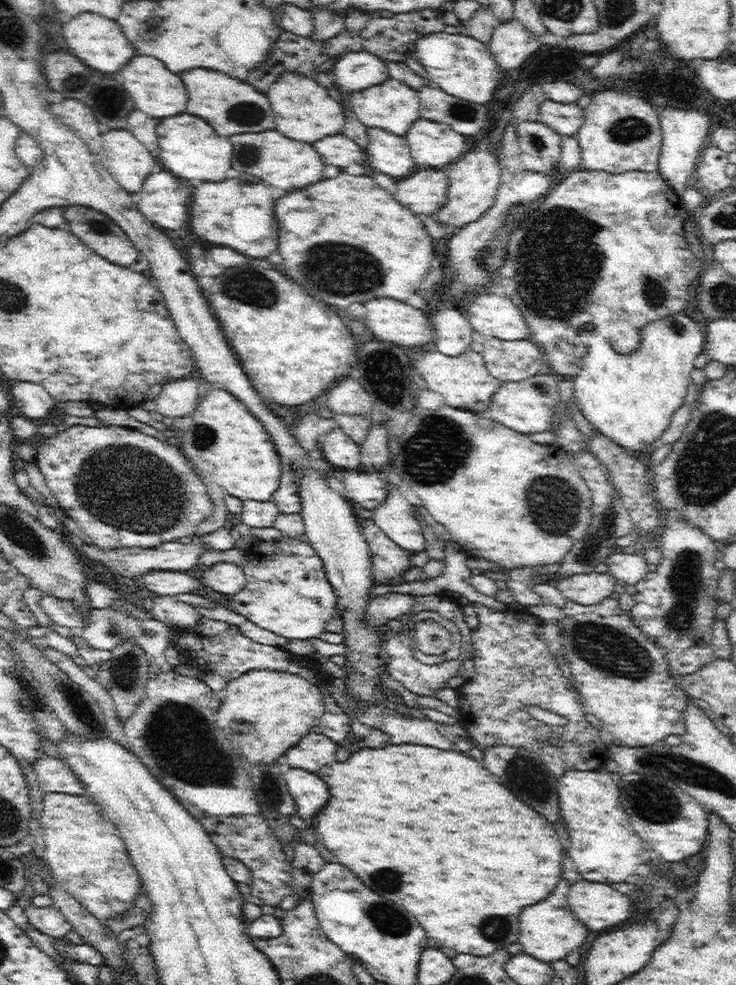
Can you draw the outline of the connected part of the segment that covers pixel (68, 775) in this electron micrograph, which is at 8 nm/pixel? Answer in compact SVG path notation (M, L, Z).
M46 754L41 759L34 761L31 768L36 773L39 788L44 793L85 794L80 779L64 760Z

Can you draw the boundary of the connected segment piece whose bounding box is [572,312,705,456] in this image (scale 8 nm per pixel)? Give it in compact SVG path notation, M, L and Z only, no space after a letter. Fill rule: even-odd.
M683 312L647 322L641 332L639 348L635 351L618 354L614 349L598 350L581 358L580 372L573 380L572 404L578 406L596 432L636 456L647 456L659 442L659 436L668 428L672 415L685 403L694 358L703 352L704 344L705 338L699 324Z

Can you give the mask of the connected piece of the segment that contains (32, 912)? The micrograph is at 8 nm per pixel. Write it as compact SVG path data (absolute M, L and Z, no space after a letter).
M35 905L24 908L24 912L36 930L43 934L62 940L63 936L73 931L73 926L64 918L63 914L54 906L36 907Z

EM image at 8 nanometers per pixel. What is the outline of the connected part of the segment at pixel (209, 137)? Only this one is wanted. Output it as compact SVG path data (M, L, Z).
M178 114L172 118L164 118L158 124L158 142L162 148L160 150L162 164L176 176L220 182L226 178L226 172L230 170L233 150L231 140L222 138L212 130L212 126L208 126L202 118L196 118L192 114Z

